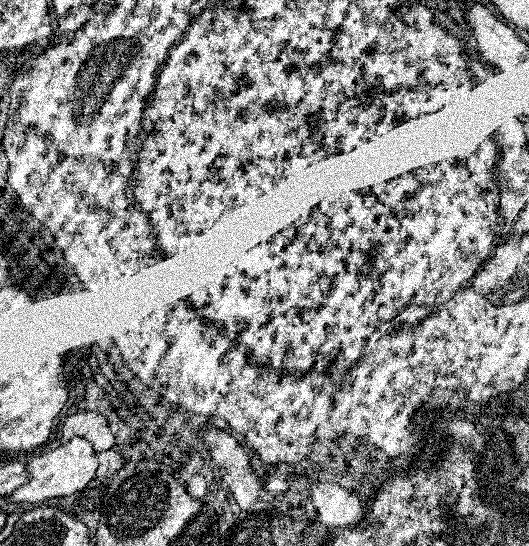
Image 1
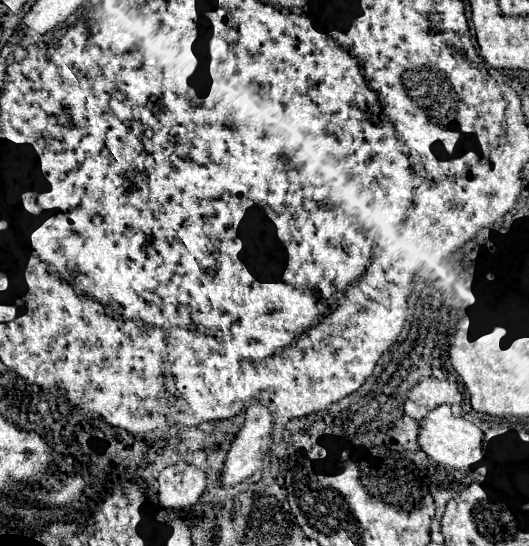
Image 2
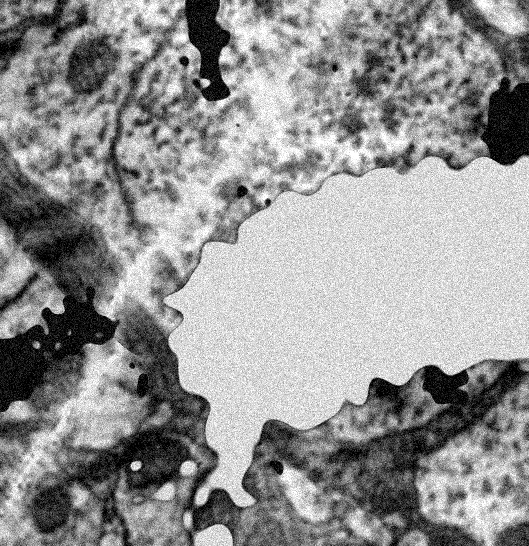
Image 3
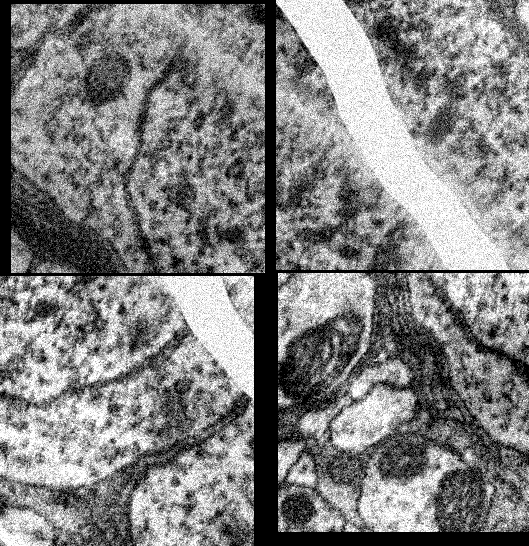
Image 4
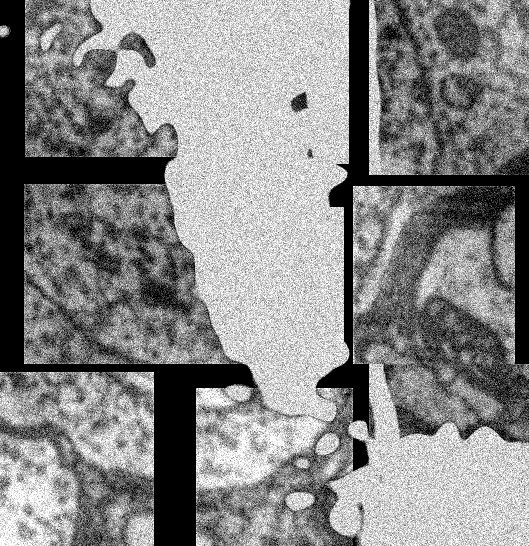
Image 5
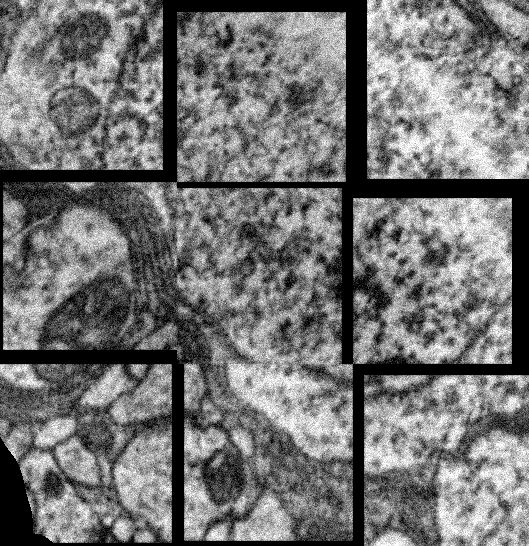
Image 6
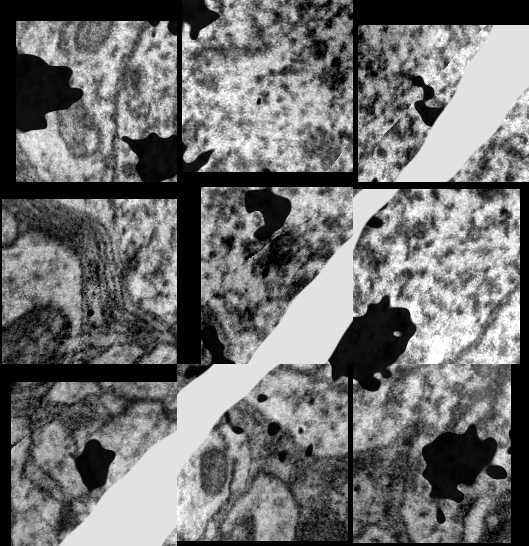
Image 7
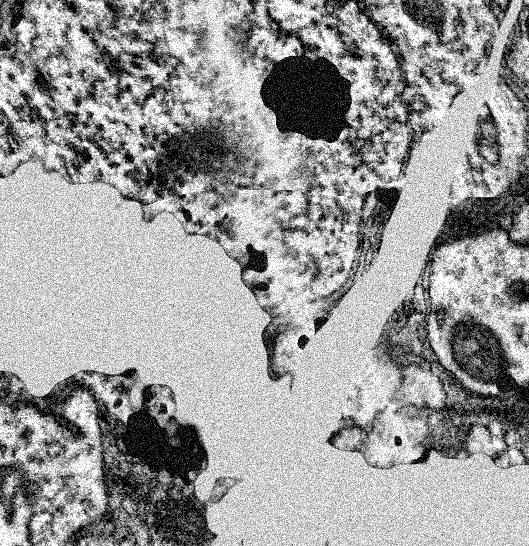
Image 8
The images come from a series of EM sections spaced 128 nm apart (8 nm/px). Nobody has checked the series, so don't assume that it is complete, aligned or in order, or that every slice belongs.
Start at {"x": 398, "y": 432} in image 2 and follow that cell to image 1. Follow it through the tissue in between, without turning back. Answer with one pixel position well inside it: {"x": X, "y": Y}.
{"x": 109, "y": 460}

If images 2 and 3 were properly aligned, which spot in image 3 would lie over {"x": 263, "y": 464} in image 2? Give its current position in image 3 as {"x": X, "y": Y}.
{"x": 265, "y": 485}

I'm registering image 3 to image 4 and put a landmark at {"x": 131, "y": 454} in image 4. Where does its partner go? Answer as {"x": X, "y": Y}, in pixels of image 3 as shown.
{"x": 410, "y": 415}

